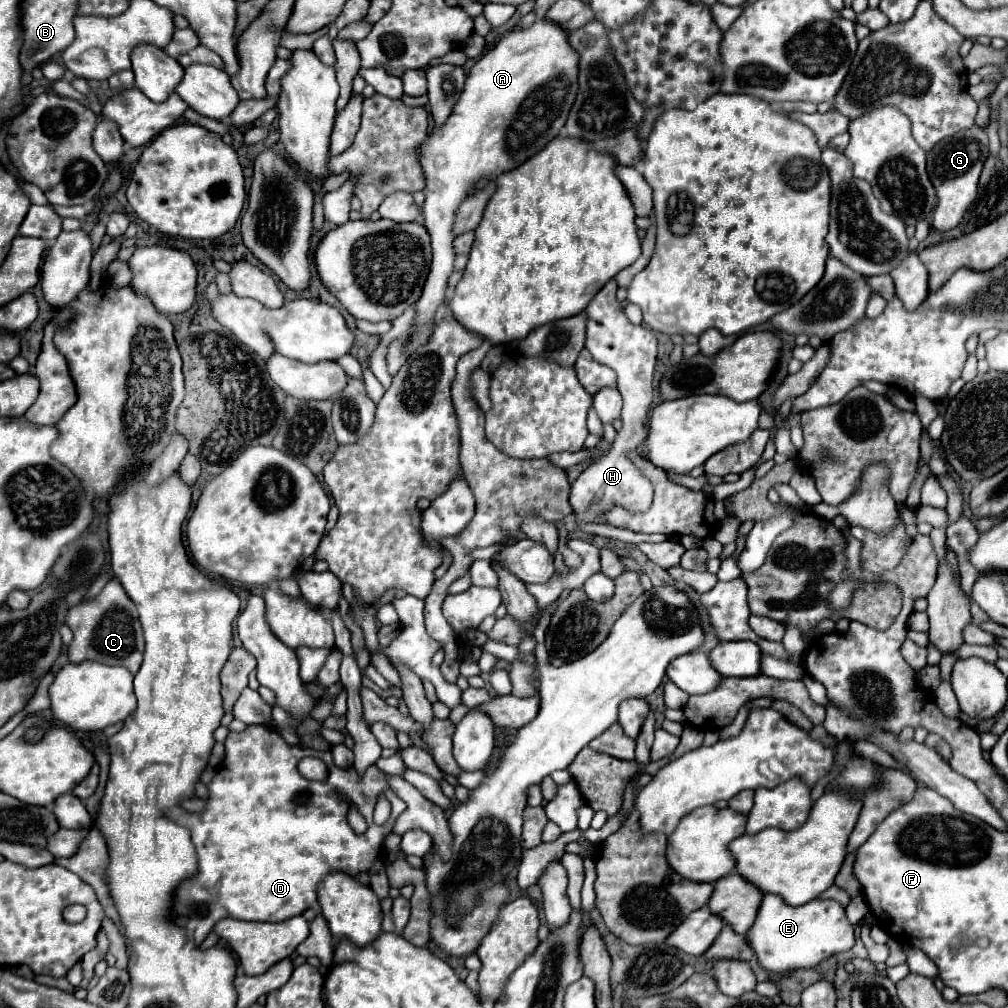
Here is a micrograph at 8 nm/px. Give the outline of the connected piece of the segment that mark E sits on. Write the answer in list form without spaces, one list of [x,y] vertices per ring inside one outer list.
[[[765,895],[751,929],[745,935],[749,947],[757,955],[759,967],[769,973],[791,973],[797,969],[813,969],[821,961],[849,951],[855,945],[853,925],[845,917],[845,909],[835,901],[805,903],[801,907],[787,905],[779,895]]]

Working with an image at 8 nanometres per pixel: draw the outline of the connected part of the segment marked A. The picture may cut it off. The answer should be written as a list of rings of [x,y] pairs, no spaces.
[[[537,19],[529,27],[517,27],[503,35],[499,43],[487,51],[471,69],[465,83],[465,89],[453,107],[453,113],[449,115],[445,127],[441,127],[437,133],[431,133],[427,141],[421,147],[421,165],[425,169],[425,205],[423,205],[423,217],[425,227],[431,237],[431,271],[427,275],[423,295],[415,303],[417,317],[411,329],[411,353],[421,347],[435,325],[435,313],[437,307],[445,299],[447,279],[453,273],[453,259],[455,253],[451,251],[451,241],[455,239],[451,233],[453,215],[459,207],[459,203],[465,199],[467,191],[481,179],[495,179],[503,171],[511,171],[535,153],[539,153],[553,137],[557,137],[567,121],[569,109],[575,103],[577,97],[577,75],[579,75],[579,53],[569,43],[569,33],[563,31],[563,27],[557,27],[549,19]]]

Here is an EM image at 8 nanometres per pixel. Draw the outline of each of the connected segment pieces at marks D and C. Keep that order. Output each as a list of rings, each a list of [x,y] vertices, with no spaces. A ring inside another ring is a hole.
[[[247,725],[245,731],[241,733],[229,733],[227,739],[225,739],[225,759],[223,759],[223,765],[219,767],[217,775],[213,777],[213,781],[209,783],[209,801],[207,801],[207,807],[203,813],[187,813],[185,819],[181,819],[181,823],[191,831],[191,841],[195,843],[195,851],[197,851],[197,861],[199,861],[199,873],[185,881],[177,893],[175,893],[175,901],[173,901],[173,909],[171,909],[171,915],[173,915],[173,921],[177,921],[177,925],[183,925],[183,927],[189,927],[195,931],[195,943],[199,945],[205,935],[213,929],[213,925],[223,919],[223,917],[235,917],[235,919],[241,919],[241,921],[269,921],[269,923],[281,923],[285,919],[291,919],[295,915],[301,915],[305,909],[309,909],[315,899],[317,899],[317,883],[321,879],[325,879],[329,873],[345,873],[345,875],[351,875],[351,877],[359,877],[359,873],[367,873],[373,869],[373,865],[377,861],[383,861],[383,839],[391,833],[393,825],[395,825],[395,819],[405,811],[405,803],[403,799],[399,799],[395,795],[395,791],[389,787],[387,783],[387,775],[377,769],[375,765],[367,767],[367,771],[361,775],[355,771],[355,767],[349,767],[349,769],[341,769],[333,763],[333,757],[331,757],[331,751],[313,751],[313,749],[303,749],[303,747],[293,747],[293,745],[287,745],[285,739],[271,727],[267,725]],[[307,755],[313,755],[313,757],[319,757],[327,763],[327,769],[329,769],[329,777],[325,781],[309,781],[305,777],[301,777],[301,773],[297,771],[297,763],[307,757]],[[379,795],[385,795],[391,803],[391,819],[379,827],[373,823],[373,807],[375,807],[375,799]],[[349,803],[357,805],[357,809],[361,811],[361,815],[367,819],[367,833],[363,835],[355,835],[353,829],[349,827],[347,823],[347,809],[349,809]]]
[[[111,579],[95,599],[73,605],[67,613],[67,625],[75,635],[69,645],[71,663],[91,659],[107,665],[123,665],[131,673],[139,671],[145,653],[143,629],[139,623],[139,615],[135,611],[135,603],[127,597],[123,585],[117,579]]]

